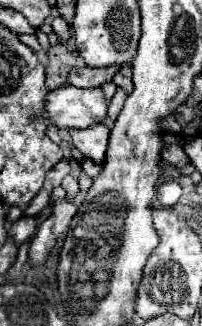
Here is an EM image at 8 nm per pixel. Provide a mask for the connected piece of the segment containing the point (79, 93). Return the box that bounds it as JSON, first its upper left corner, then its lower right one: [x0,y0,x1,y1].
[45,84,107,128]

